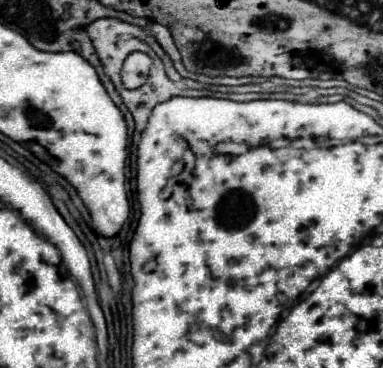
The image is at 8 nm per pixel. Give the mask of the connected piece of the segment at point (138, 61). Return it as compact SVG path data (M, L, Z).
M132 52L126 60L124 60L124 68L122 68L122 82L126 88L140 88L140 84L144 84L144 80L148 78L148 70L150 70L152 58L144 52Z

